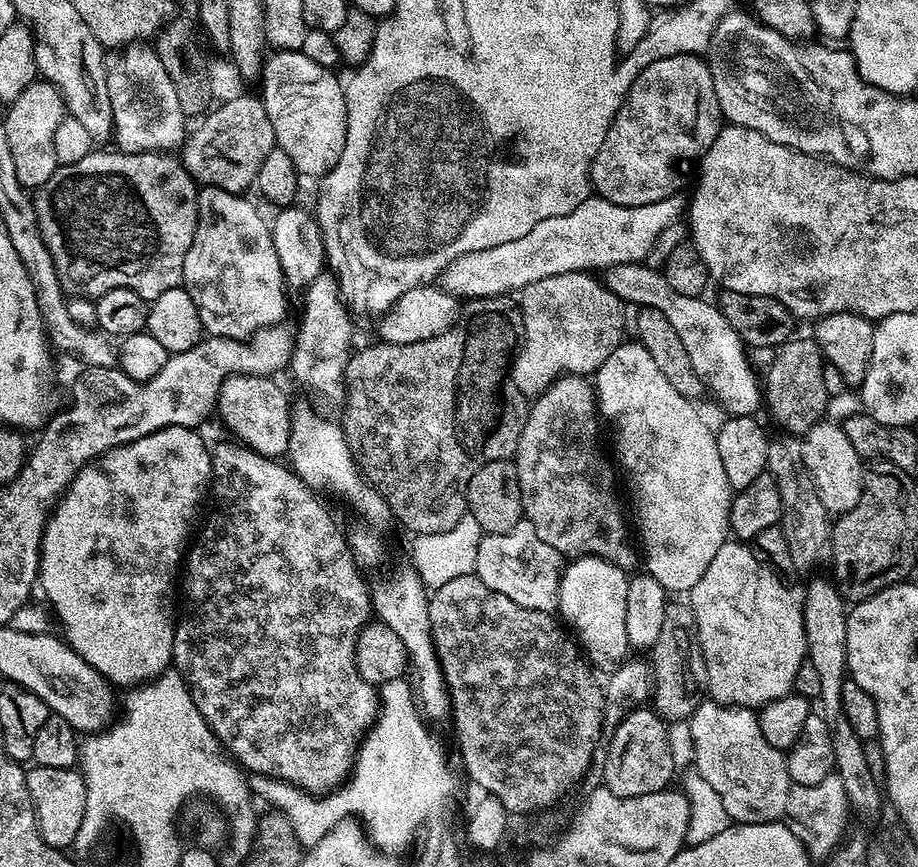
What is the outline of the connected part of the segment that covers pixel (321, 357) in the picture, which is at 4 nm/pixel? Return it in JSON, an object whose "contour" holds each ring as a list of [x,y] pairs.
{"contour":[[[323,274],[314,278],[304,295],[304,317],[300,320],[296,345],[292,348],[292,376],[306,391],[324,400],[343,401],[346,396],[344,372],[348,369],[348,357],[353,351],[349,311],[333,275]]]}

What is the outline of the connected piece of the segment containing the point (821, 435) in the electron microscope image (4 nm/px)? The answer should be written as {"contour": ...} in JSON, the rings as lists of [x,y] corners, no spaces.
{"contour":[[[839,423],[815,424],[803,437],[804,461],[812,481],[816,483],[818,498],[822,498],[822,506],[826,506],[829,514],[839,514],[854,510],[858,506],[858,498],[864,485],[865,465],[854,446],[850,444],[843,427]]]}

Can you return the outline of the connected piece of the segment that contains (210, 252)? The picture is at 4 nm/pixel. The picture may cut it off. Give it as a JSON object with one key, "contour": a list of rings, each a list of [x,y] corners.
{"contour":[[[203,185],[199,189],[199,222],[195,228],[194,240],[191,243],[190,250],[187,251],[186,259],[183,263],[183,287],[190,294],[191,301],[194,302],[195,308],[198,310],[201,329],[211,336],[219,338],[234,339],[239,342],[251,339],[258,330],[264,330],[270,326],[280,323],[286,314],[286,283],[284,274],[281,270],[279,258],[277,256],[276,248],[272,240],[271,227],[262,221],[256,213],[254,202],[239,193],[224,191],[220,187],[210,187]]]}

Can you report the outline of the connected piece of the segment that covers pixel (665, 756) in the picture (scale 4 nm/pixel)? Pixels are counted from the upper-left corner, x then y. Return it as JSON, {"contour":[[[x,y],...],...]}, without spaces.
{"contour":[[[641,706],[628,713],[611,729],[612,741],[604,756],[603,787],[622,798],[638,798],[642,794],[660,792],[673,783],[672,771],[676,760],[672,757],[672,744],[668,741],[669,725],[651,707]]]}

